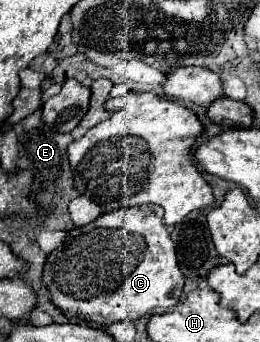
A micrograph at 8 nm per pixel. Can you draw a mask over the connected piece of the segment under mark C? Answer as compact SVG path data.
M145 204L107 212L87 226L73 228L67 234L65 250L49 254L43 270L43 282L51 292L51 302L67 316L81 316L105 326L121 320L139 320L145 314L173 308L181 298L185 276L177 266L175 244L163 224L161 206Z

